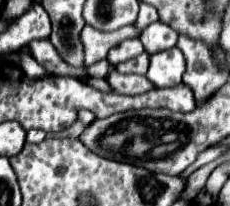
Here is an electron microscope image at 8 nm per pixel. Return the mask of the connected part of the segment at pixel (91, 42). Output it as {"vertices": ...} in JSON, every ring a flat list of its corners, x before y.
{"vertices":[[86,25,80,33,80,43,84,49,84,67,90,67,92,63,104,59,108,55,108,51,114,45,118,45,120,41,130,39,130,37,138,37,138,35,140,33,138,33,138,29,134,29,134,25,122,27,112,33,104,33,104,31,98,31,98,29]]}

